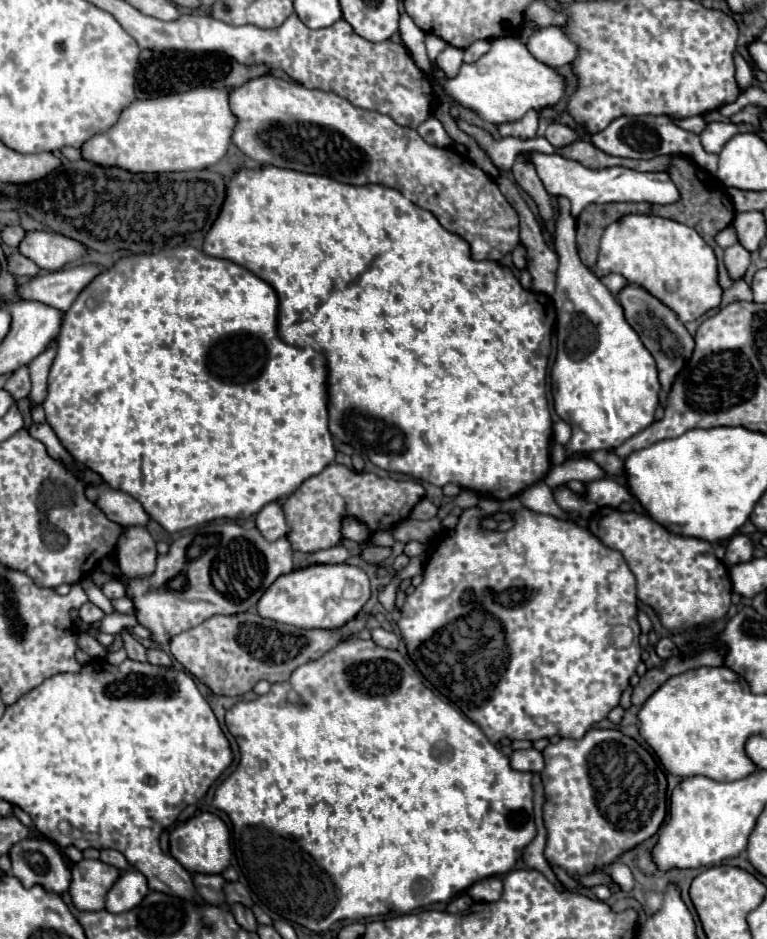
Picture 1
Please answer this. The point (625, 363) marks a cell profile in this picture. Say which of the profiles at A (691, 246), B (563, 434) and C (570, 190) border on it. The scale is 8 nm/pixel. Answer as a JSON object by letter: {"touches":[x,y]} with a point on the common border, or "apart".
{"A":{"touches":[596,274]},"B":{"touches":[570,429]},"C":{"touches":[571,205]}}

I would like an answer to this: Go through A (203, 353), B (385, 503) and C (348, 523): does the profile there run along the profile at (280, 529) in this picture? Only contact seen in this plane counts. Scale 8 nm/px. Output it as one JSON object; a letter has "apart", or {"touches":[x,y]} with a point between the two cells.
{"A":{"touches":[265,505]},"B":{"touches":[285,518]},"C":"apart"}

